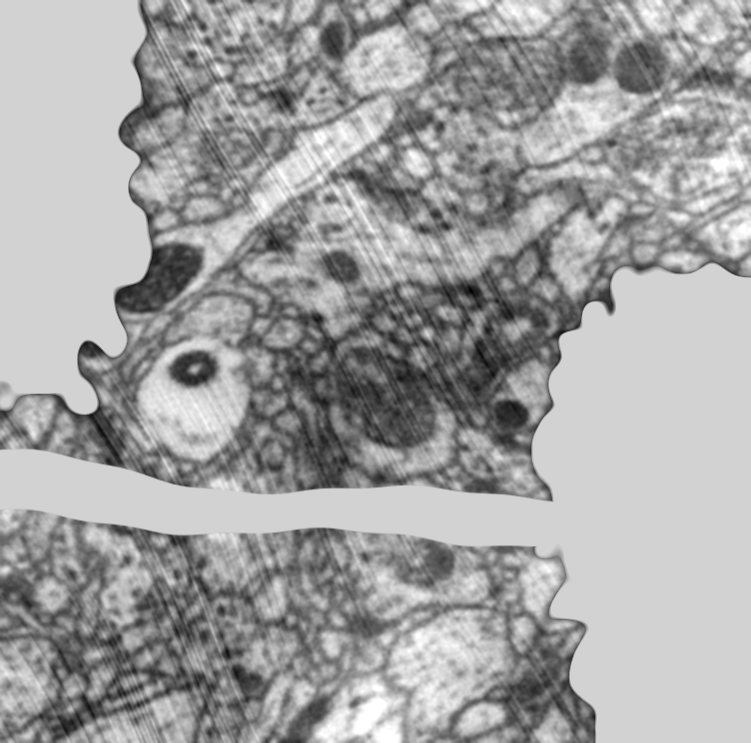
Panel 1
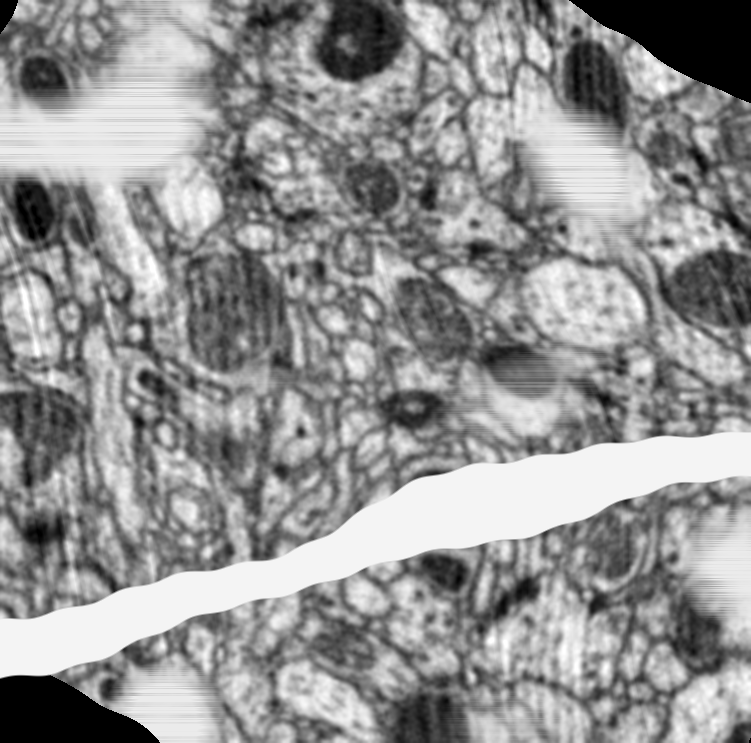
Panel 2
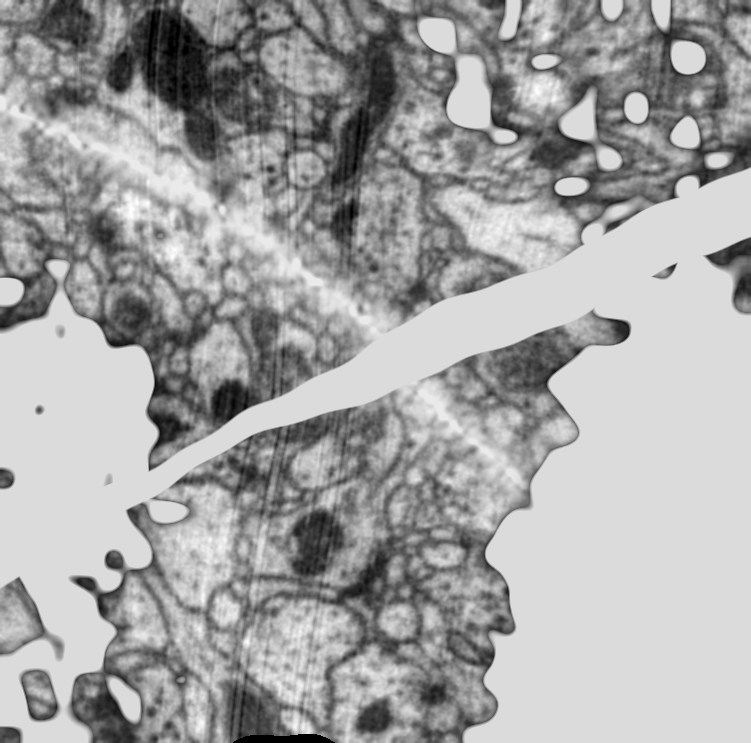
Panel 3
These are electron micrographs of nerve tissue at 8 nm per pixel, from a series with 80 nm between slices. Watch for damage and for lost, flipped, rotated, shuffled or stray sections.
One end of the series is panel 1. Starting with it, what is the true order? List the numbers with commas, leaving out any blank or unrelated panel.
1, 3, 2

